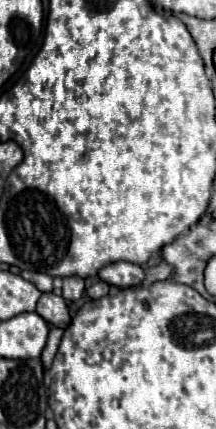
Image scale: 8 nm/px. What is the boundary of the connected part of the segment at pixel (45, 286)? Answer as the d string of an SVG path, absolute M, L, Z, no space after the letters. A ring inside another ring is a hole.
M23 270L21 276L35 284L41 292L51 292L53 290L53 278L45 273Z

